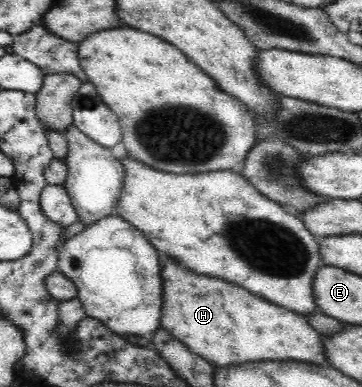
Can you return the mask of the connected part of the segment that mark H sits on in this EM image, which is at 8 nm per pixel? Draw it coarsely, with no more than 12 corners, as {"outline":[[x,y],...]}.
{"outline":[[161,258],[160,326],[217,368],[327,362],[303,315]]}

